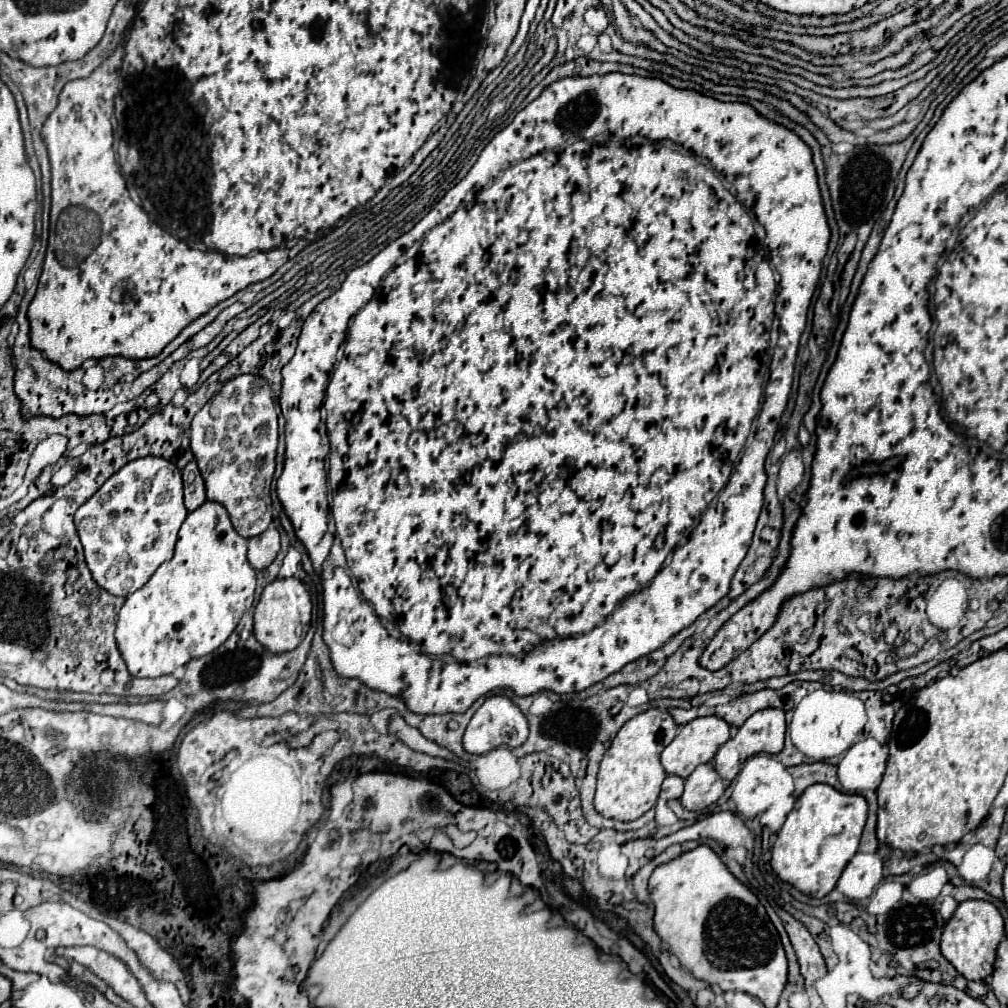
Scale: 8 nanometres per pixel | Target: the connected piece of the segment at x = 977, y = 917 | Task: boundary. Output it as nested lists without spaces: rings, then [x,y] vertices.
[[[968,899],[958,903],[954,915],[944,927],[942,933],[942,955],[956,967],[960,975],[964,975],[970,981],[982,981],[994,971],[994,959],[996,959],[996,947],[1004,935],[1004,919],[1000,911],[984,899]]]

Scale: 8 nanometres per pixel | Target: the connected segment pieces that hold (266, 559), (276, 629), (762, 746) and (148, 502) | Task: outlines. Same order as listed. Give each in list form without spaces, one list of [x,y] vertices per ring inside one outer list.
[[[270,525],[262,535],[256,535],[248,541],[248,561],[256,571],[266,569],[280,551],[280,533]]]
[[[296,577],[274,579],[268,583],[260,595],[254,611],[254,635],[272,653],[286,653],[300,645],[304,639],[304,629],[308,629],[312,617],[312,601],[304,583]]]
[[[766,709],[766,711],[756,711],[750,719],[746,719],[746,723],[742,727],[738,727],[736,735],[732,739],[728,739],[724,745],[720,745],[716,757],[714,757],[714,767],[718,771],[718,775],[722,779],[732,781],[738,771],[740,765],[752,757],[754,753],[780,753],[784,747],[784,733],[786,733],[786,721],[784,721],[784,711],[782,709]]]
[[[148,455],[126,463],[74,513],[74,523],[84,547],[86,563],[96,583],[108,593],[122,597],[140,589],[154,575],[154,571],[174,555],[176,535],[186,515],[188,511],[184,505],[182,473],[172,461]]]

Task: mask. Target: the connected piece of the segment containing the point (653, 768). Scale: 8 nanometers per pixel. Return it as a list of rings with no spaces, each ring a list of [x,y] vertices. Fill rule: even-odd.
[[[656,707],[638,713],[620,727],[610,749],[600,761],[594,799],[594,807],[600,815],[620,821],[634,821],[654,807],[660,793],[660,785],[666,779],[666,771],[660,763],[660,753],[676,737],[676,731],[678,725],[674,723],[672,715]]]

